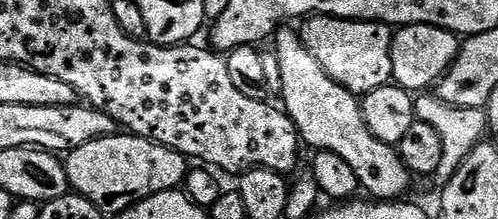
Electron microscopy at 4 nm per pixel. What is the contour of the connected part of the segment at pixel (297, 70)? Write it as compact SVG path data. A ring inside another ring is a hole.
M281 27L277 29L274 34L275 41L274 52L278 67L281 68L282 77L282 87L279 92L279 96L284 97L282 108L287 113L288 118L296 124L296 132L301 142L305 146L313 145L313 150L333 153L339 155L342 159L346 159L346 163L350 163L354 175L358 175L360 188L365 194L367 192L373 193L376 196L373 198L384 203L392 203L403 198L400 196L407 191L408 180L410 180L408 169L402 163L399 152L393 146L382 143L378 139L374 139L374 135L370 135L370 131L362 119L357 94L338 83L334 83L330 79L330 75L326 75L326 71L322 71L318 59L314 59L314 55L310 55L310 51L304 46L304 42L301 41L299 32L295 28Z

